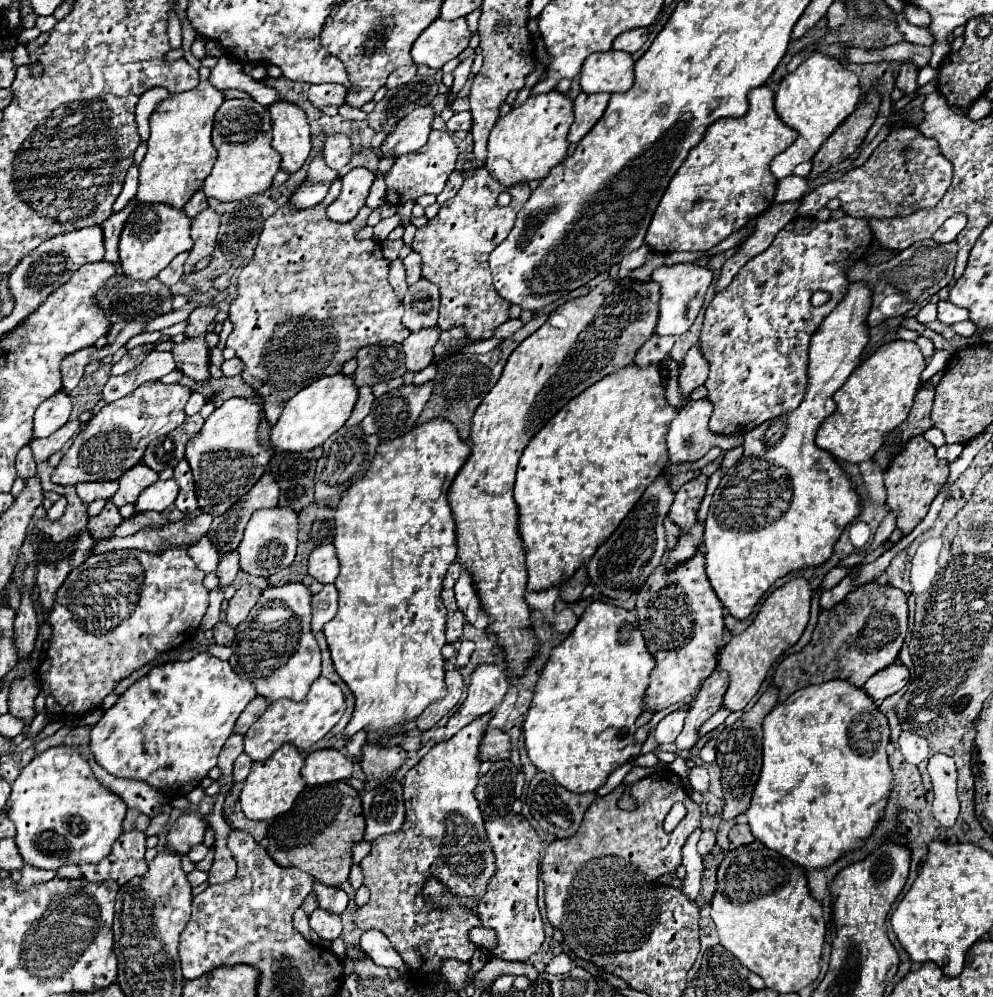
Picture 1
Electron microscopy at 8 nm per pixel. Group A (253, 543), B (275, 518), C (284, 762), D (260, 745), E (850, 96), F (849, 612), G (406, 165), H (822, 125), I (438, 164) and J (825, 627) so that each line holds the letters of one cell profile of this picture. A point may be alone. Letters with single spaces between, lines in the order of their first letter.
A B
C
D
E H
F J
G I

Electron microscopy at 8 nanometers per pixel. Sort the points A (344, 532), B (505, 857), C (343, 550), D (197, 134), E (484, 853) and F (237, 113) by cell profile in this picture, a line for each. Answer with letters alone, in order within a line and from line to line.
A C
B
D
E
F

